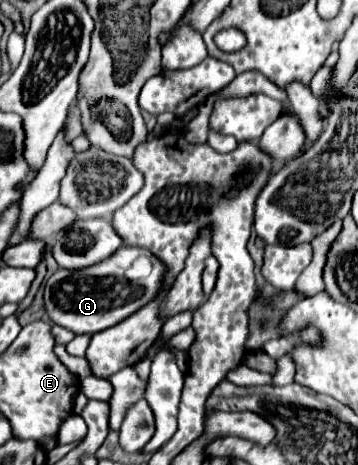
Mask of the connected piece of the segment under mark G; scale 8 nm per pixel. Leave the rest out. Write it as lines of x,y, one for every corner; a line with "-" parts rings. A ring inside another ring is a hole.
123,246
95,266
83,270
57,270
45,286
47,316
53,324
59,324
73,334
95,334
123,322
157,298
163,280
165,264
153,252
137,246

